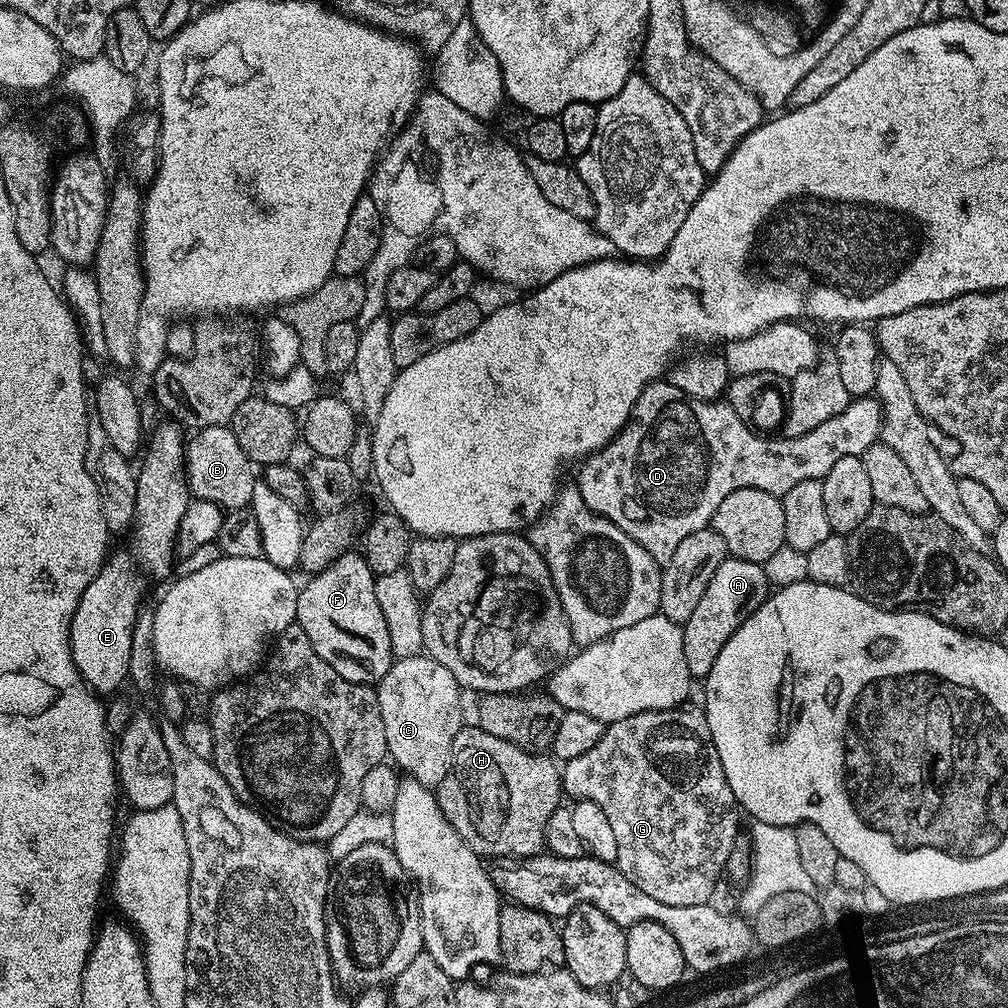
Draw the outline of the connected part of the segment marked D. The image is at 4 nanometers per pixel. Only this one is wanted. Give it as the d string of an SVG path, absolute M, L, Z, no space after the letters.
M664 378L646 385L638 394L638 400L634 402L632 412L629 413L628 420L623 428L603 448L599 448L598 451L592 453L579 465L579 468L581 468L578 487L582 494L582 502L586 502L586 506L590 511L606 517L610 522L614 522L614 526L618 526L626 535L634 538L634 542L641 544L655 560L667 562L670 554L674 554L678 542L682 542L682 538L694 534L694 530L702 530L711 525L712 515L716 513L718 506L722 506L722 498L726 498L726 494L734 494L734 490L742 490L743 488L757 488L758 490L766 490L766 494L774 494L783 498L791 488L798 486L798 482L823 480L824 475L830 470L830 466L834 466L834 462L838 462L838 458L846 458L847 456L863 457L864 451L880 440L882 413L880 401L875 398L853 399L842 414L830 418L830 422L822 422L822 426L818 426L818 430L801 436L779 438L780 440L771 440L773 438L771 435L761 434L759 431L753 430L737 409L734 410L730 405L722 403L719 399L700 400L697 397L688 396L677 386L669 384L667 379Z

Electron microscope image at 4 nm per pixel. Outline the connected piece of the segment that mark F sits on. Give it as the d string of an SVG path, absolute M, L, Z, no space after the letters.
M347 550L308 582L299 589L296 618L318 658L334 666L344 680L375 685L388 673L394 657L390 630L386 630L386 618L378 607L378 594L374 594L376 576L363 555Z

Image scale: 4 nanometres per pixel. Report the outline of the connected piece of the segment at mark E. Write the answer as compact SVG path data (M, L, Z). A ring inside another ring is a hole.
M111 564L107 565L106 571L100 571L92 579L90 586L86 586L86 590L82 590L82 598L76 604L74 618L70 626L72 661L80 672L81 681L97 694L112 692L123 680L127 681L129 679L131 632L135 625L137 612L142 608L139 594L132 592L131 586L128 585L127 566L124 564Z

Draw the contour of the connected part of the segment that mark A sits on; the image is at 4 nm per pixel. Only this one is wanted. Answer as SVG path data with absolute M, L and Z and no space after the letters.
M735 558L724 559L718 570L714 570L714 578L710 578L710 586L706 586L706 594L702 594L694 614L690 614L682 626L682 650L686 654L689 674L694 678L707 676L710 666L714 666L714 658L718 658L718 650L722 650L722 646L732 637L741 619L768 599L769 595L770 585L763 564Z

